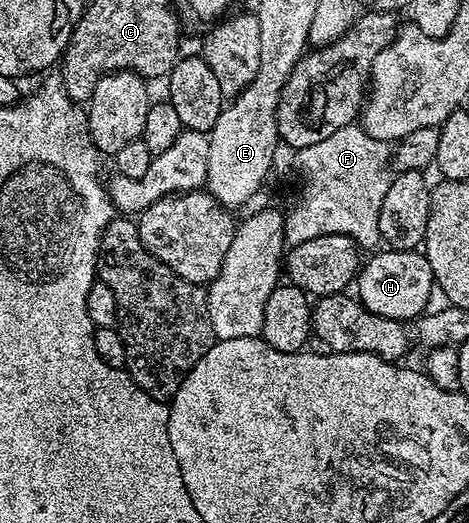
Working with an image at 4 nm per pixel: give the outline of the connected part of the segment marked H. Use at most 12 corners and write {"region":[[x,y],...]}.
{"region":[[382,248],[361,263],[358,301],[417,319],[436,290],[425,253]]}

